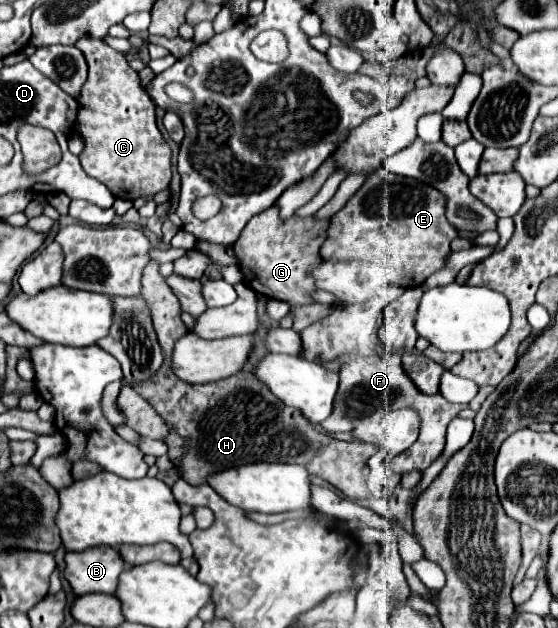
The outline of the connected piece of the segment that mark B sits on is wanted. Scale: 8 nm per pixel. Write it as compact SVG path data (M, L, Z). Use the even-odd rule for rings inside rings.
M92 547L80 553L66 553L64 577L72 585L74 595L116 593L118 577L124 569L118 549Z

